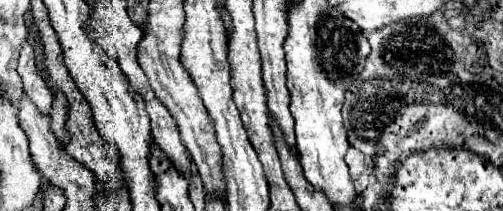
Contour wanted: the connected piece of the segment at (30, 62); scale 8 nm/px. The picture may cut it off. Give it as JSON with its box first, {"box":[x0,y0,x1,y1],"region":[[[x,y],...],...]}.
{"box":[17,44,53,114],"region":[[[25,44],[21,50],[17,72],[23,80],[23,88],[25,88],[25,94],[29,96],[29,100],[39,108],[41,114],[49,114],[51,106],[53,106],[53,92],[47,88],[41,72],[35,68],[35,56],[33,56],[33,48],[29,44]]]}

